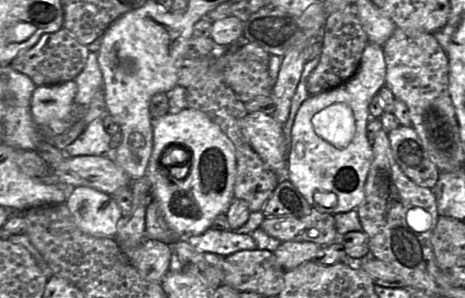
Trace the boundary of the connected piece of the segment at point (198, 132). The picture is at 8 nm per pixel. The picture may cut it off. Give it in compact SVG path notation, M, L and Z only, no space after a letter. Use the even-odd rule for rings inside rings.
M190 107L182 109L179 113L167 113L158 119L152 120L152 128L153 149L149 158L146 176L151 184L153 198L157 200L167 225L178 234L181 240L188 240L188 238L200 235L210 229L217 215L226 214L234 198L233 187L236 176L234 147L226 134L207 114ZM171 145L178 145L186 149L182 156L184 156L185 160L188 159L191 168L189 174L183 180L170 180L167 171L163 168L163 165L170 166L168 160L173 159L172 156L162 157L163 152Z

